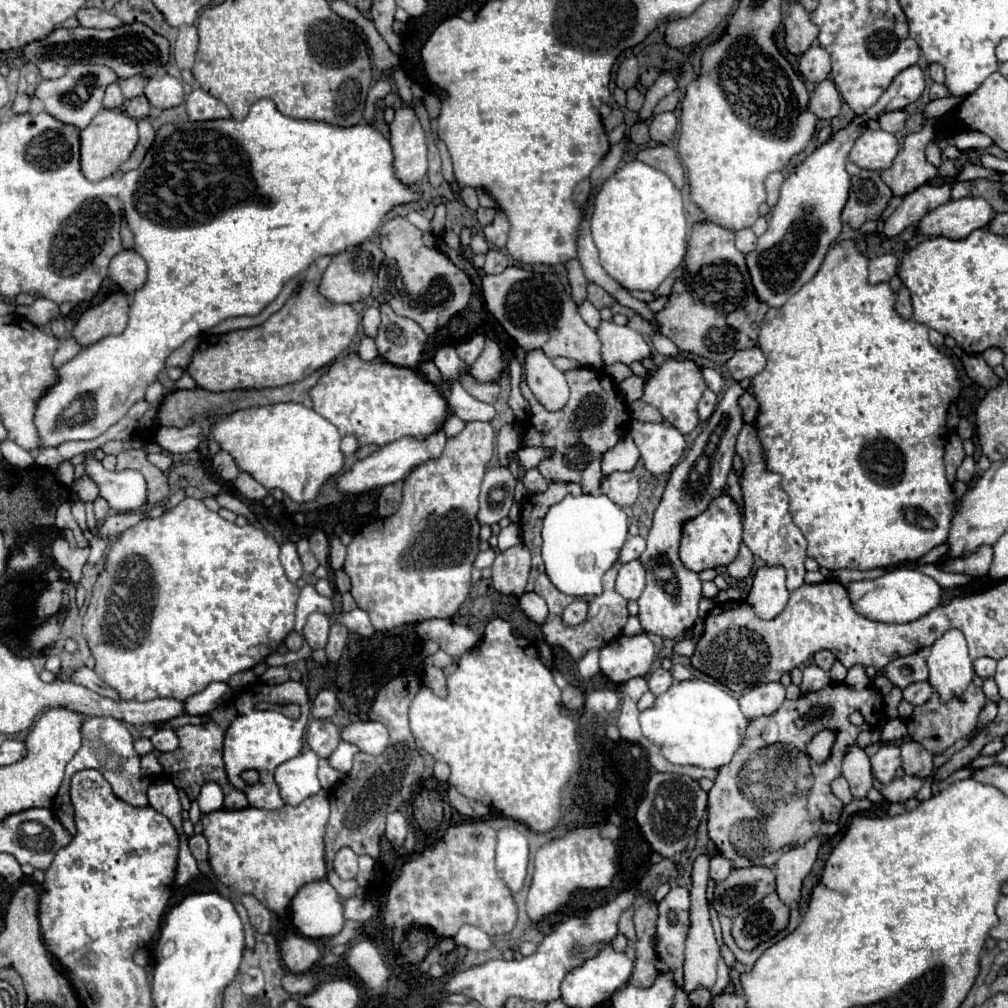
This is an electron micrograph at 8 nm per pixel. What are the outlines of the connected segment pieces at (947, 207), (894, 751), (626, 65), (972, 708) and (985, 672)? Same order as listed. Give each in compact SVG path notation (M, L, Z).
M960 198L928 212L918 226L920 234L946 236L950 240L964 240L970 232L986 228L994 218L994 210L984 198Z
M892 744L880 746L880 750L870 758L870 762L872 762L872 776L878 782L888 784L896 776L896 770L902 764L900 750L898 750L898 746L892 746Z
M626 58L618 70L618 76L616 76L616 86L622 88L622 90L630 90L638 84L638 62L636 58Z
M970 684L968 690L962 696L952 698L948 704L940 704L938 694L934 692L930 696L930 700L926 704L922 704L922 706L916 706L914 712L912 712L912 716L906 720L908 734L912 736L912 740L920 742L928 752L942 754L956 740L968 738L970 734L976 732L976 718L978 718L978 714L980 714L980 710L982 710L984 704L986 704L984 692L982 692L982 688L976 688L974 684Z
M976 658L974 660L974 672L980 678L992 678L996 674L996 662L992 658Z

